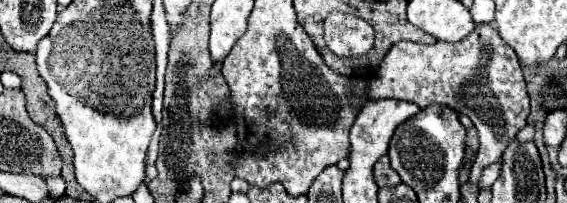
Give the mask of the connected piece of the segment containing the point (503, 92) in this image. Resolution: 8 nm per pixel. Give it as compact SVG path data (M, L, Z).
M478 24L460 42L436 42L432 46L416 42L394 44L382 60L376 78L370 80L368 98L410 100L420 108L444 104L466 114L480 134L480 150L470 170L470 180L476 186L482 168L500 160L504 148L526 126L530 114L530 98L520 62L514 50L500 38L498 30L488 24Z

